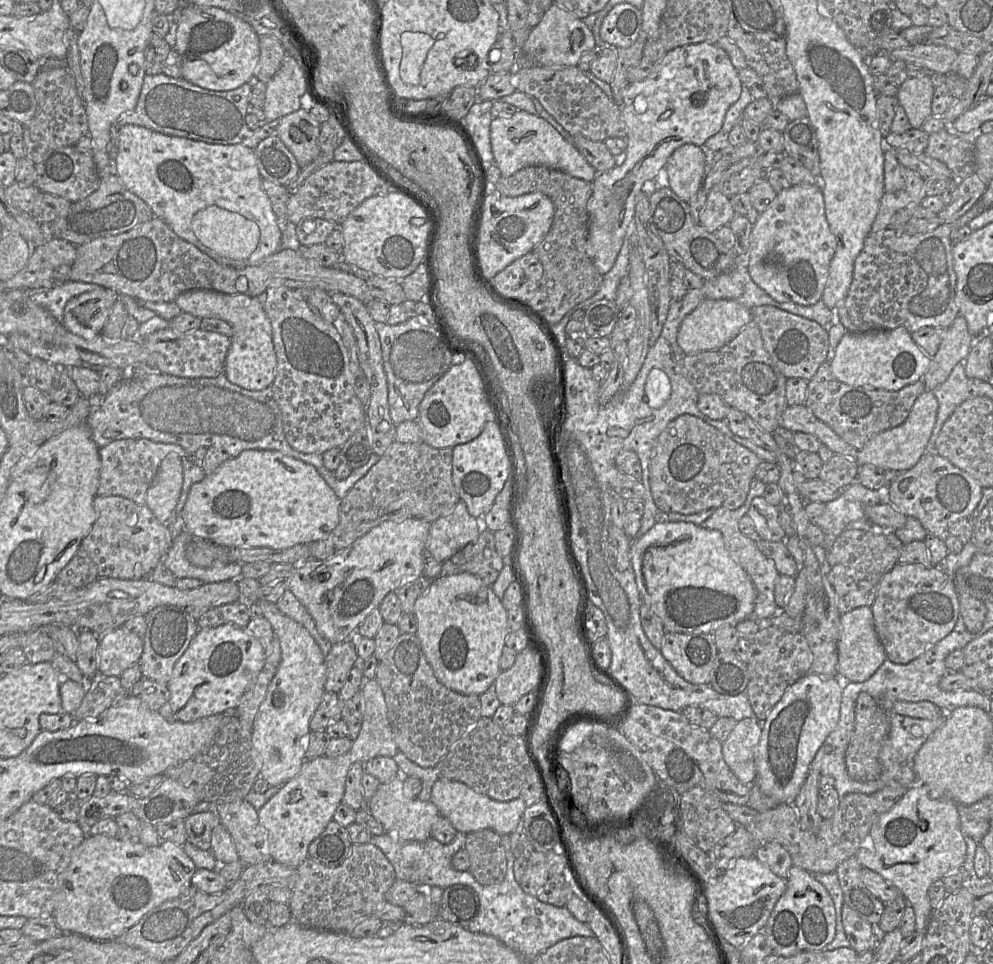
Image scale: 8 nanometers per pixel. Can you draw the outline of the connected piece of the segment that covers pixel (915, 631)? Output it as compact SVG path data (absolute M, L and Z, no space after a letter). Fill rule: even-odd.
M897 563L882 577L872 609L875 630L887 659L907 664L954 629L960 616L960 596L951 575L943 567Z

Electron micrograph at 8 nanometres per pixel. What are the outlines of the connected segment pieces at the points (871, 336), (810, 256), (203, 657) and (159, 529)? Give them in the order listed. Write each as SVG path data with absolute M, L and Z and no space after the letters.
M903 326L863 333L846 333L839 341L831 361L831 372L837 380L851 386L899 391L922 380L932 357L912 339Z
M817 184L792 185L778 193L771 206L760 213L750 236L749 264L758 264L758 285L777 302L814 305L822 297L836 249L836 237L826 219L823 191Z
M226 623L199 628L187 650L175 663L167 683L175 720L193 722L215 714L235 711L265 663L264 649L246 627Z
M98 496L93 500L96 520L81 546L96 564L99 577L140 579L149 577L172 546L168 523L160 523L145 505L120 496Z

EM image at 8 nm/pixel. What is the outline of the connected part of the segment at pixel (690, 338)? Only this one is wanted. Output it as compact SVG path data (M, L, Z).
M704 300L682 321L677 342L684 355L717 350L737 336L750 321L752 321L751 310L734 300Z

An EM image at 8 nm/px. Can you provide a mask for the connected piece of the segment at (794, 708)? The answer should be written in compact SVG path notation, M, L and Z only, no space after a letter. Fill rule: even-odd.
M810 672L784 692L762 724L756 750L756 783L763 794L778 804L793 804L810 771L816 753L836 728L840 717L843 680Z

